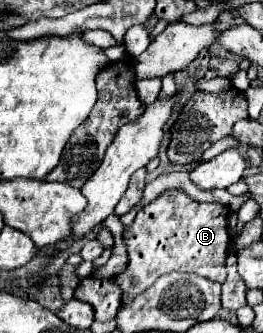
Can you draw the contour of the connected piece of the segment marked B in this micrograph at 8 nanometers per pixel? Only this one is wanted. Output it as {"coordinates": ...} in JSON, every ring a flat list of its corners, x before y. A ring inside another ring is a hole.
{"coordinates":[[182,190,162,192,146,204,130,226,124,226,122,240,128,250,128,268,118,274,114,284,122,288,122,304,146,292,160,276,170,272,194,272,202,278,220,282,226,280,226,256,230,254,228,232,230,208,222,204,200,204],[132,278,136,284,132,284]]}

